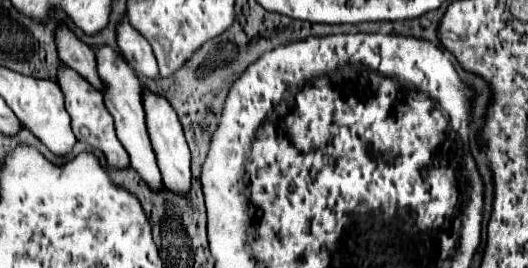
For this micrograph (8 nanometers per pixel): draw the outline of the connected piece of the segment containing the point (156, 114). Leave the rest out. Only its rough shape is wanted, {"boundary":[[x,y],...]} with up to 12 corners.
{"boundary":[[144,91],[164,187],[186,197],[190,151],[168,101]]}

